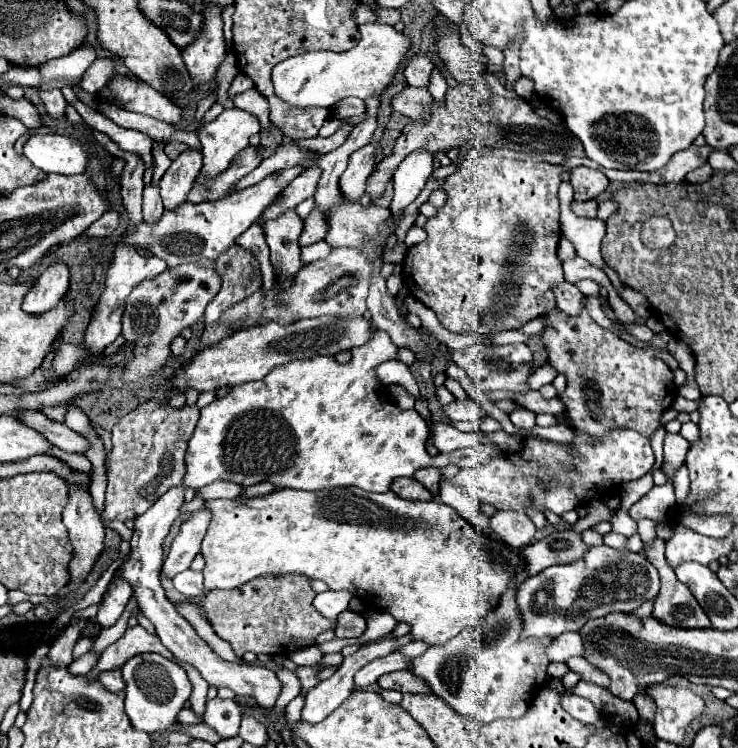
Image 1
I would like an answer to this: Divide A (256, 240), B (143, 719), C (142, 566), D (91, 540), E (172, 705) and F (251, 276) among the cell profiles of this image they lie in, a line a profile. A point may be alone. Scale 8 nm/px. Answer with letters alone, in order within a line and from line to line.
A
B E
C
D
F

